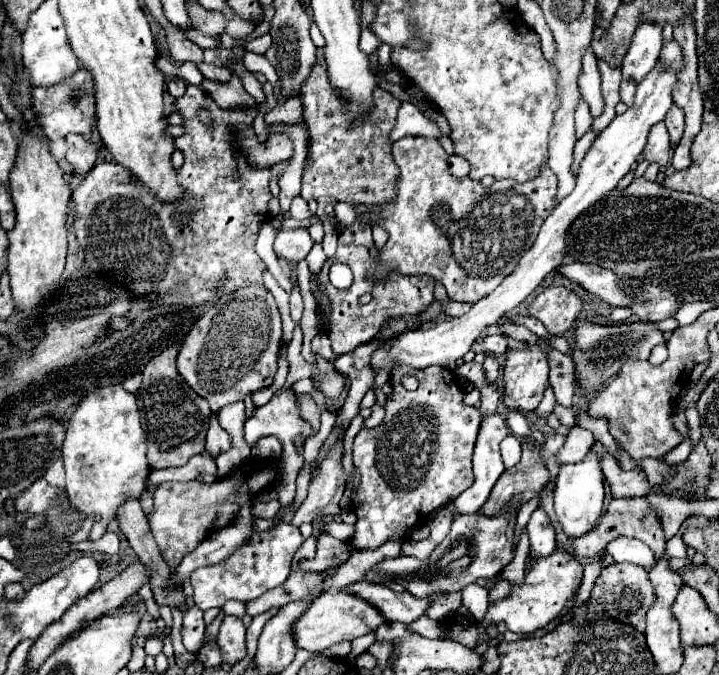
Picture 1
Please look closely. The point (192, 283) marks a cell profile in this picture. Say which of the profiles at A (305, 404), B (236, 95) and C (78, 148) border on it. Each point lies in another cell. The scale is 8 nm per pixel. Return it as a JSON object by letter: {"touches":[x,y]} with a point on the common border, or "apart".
{"A":"apart","B":{"touches":[223,107]},"C":{"touches":[91,168]}}

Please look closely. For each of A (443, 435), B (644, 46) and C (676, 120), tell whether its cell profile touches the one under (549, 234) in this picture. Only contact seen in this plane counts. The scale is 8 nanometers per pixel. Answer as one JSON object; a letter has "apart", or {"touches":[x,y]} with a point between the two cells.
{"A":{"touches":[425,367]},"B":{"touches":[645,77]},"C":{"touches":[667,111]}}

